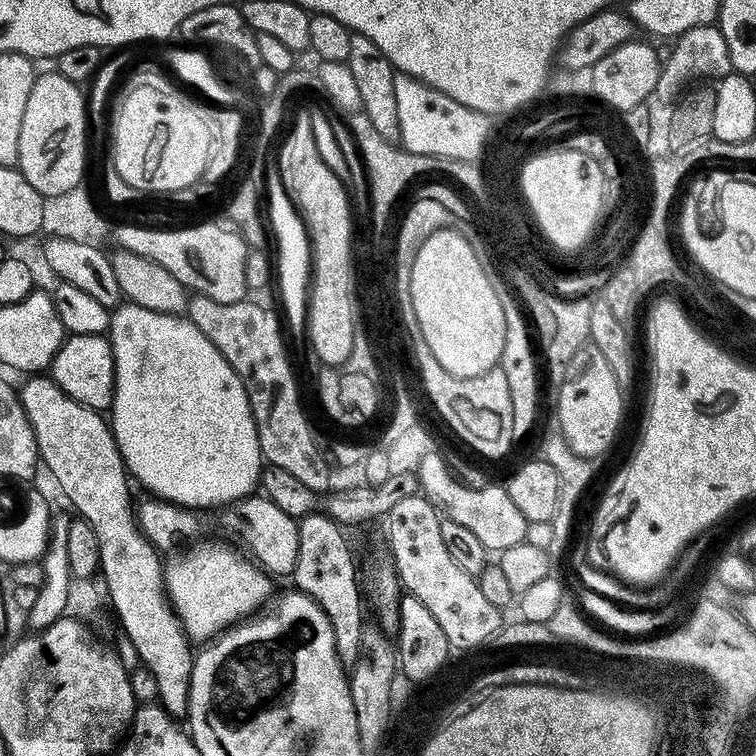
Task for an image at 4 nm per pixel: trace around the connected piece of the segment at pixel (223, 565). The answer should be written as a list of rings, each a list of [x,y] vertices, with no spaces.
[[[199,540],[192,542],[197,542],[197,544],[190,545],[181,556],[176,556],[172,561],[164,564],[164,590],[189,641],[211,642],[220,633],[227,632],[232,625],[259,613],[265,607],[263,604],[272,596],[274,580],[259,564],[249,559],[239,547],[231,543],[230,545],[219,544],[216,540]]]

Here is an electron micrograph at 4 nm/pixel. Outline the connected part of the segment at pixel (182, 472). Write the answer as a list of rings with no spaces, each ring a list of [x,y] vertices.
[[[131,302],[121,303],[111,313],[106,335],[112,344],[112,353],[114,354],[114,398],[110,409],[110,423],[129,477],[135,483],[137,480],[148,491],[145,493],[151,494],[155,499],[169,500],[171,504],[178,504],[182,508],[193,510],[201,510],[200,508],[220,510],[225,506],[235,504],[238,500],[243,500],[245,496],[253,495],[260,484],[262,469],[256,420],[252,417],[252,407],[248,401],[244,384],[230,366],[230,362],[226,362],[226,358],[222,358],[222,354],[214,346],[214,342],[210,342],[210,338],[206,338],[206,334],[202,334],[202,330],[198,330],[198,326],[194,326],[191,320],[183,315],[146,310],[146,306],[138,306]]]

